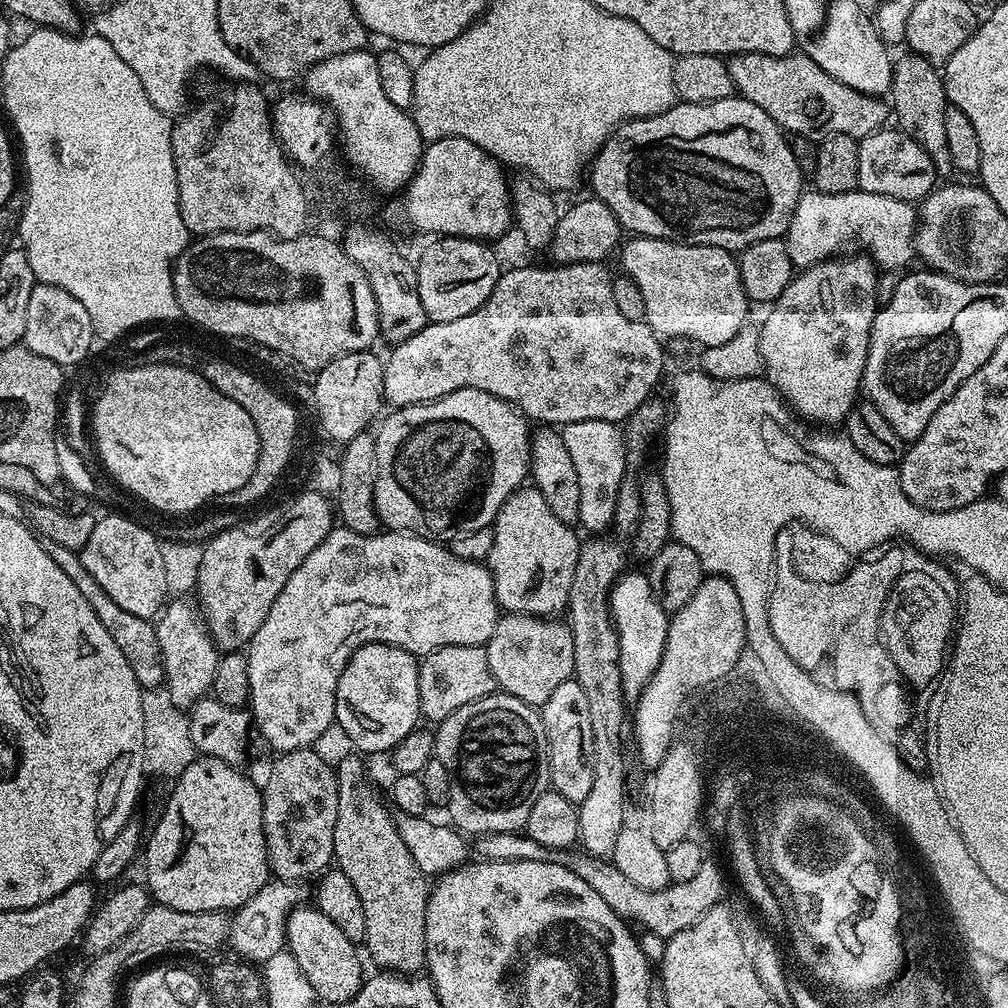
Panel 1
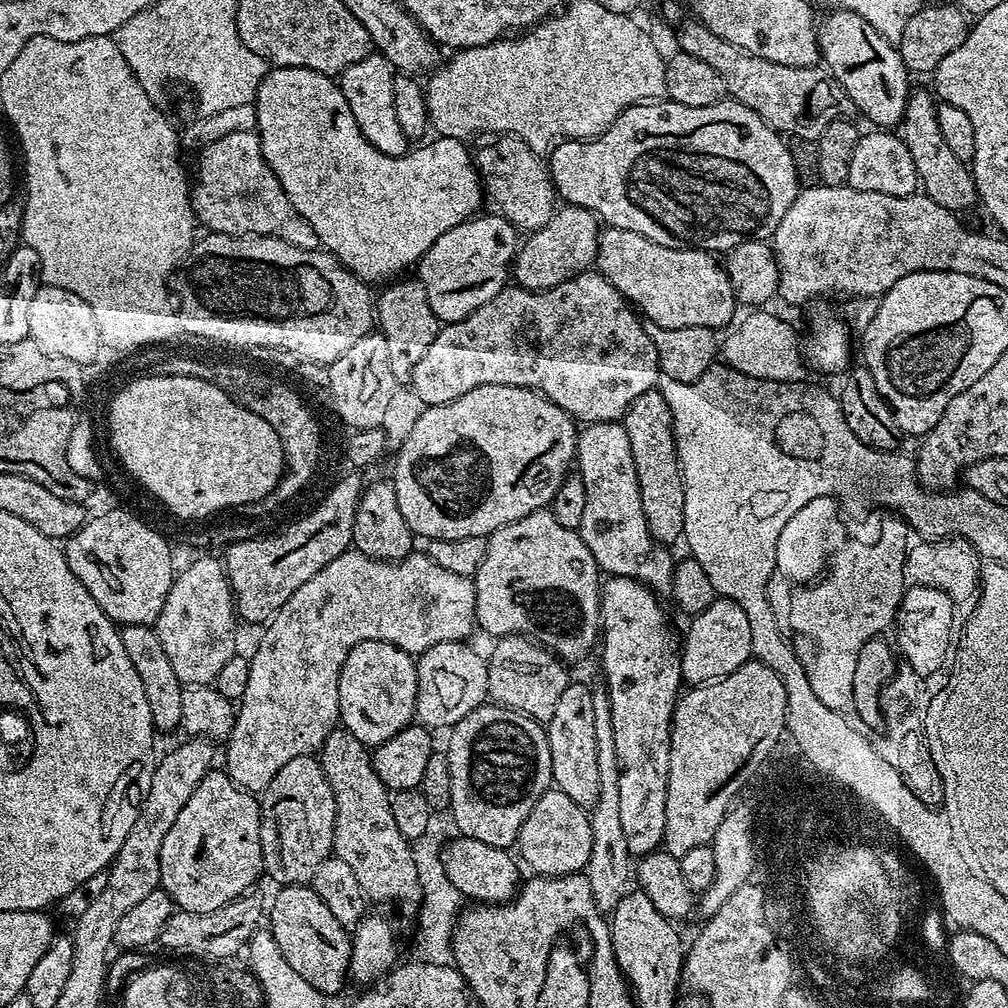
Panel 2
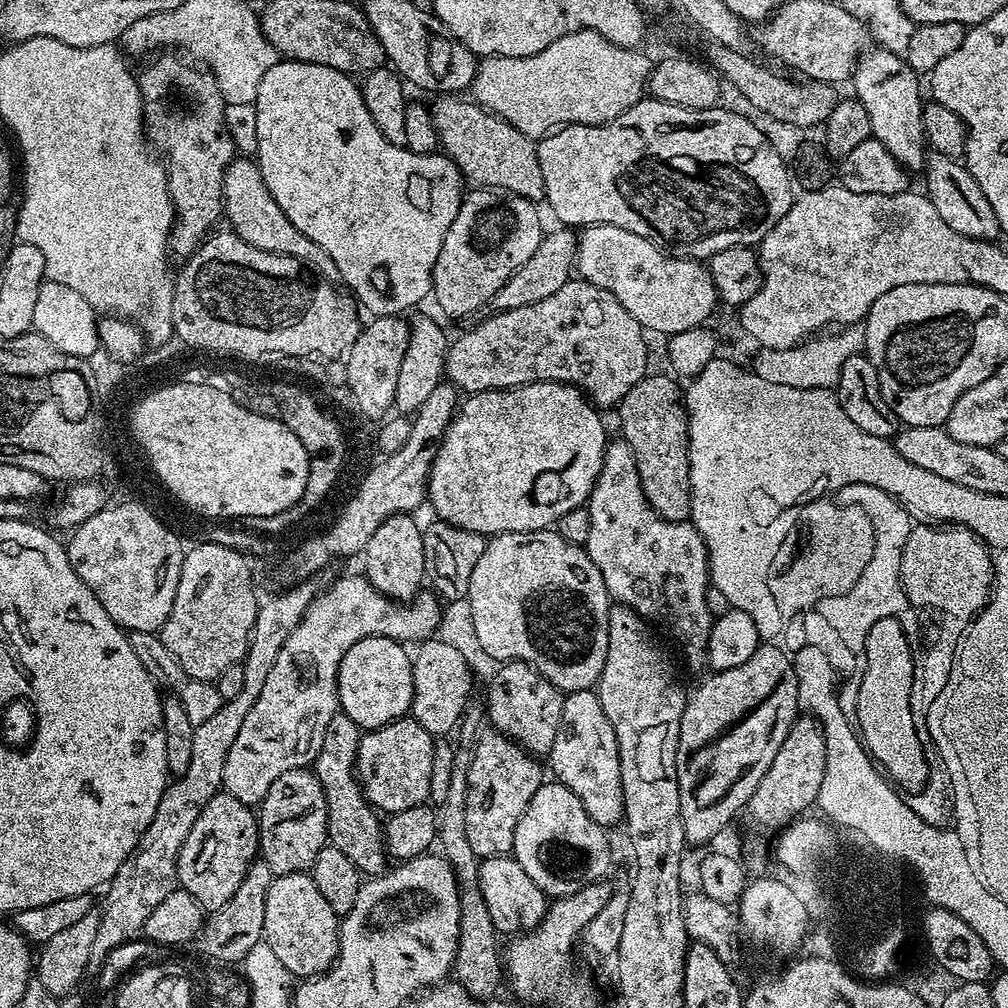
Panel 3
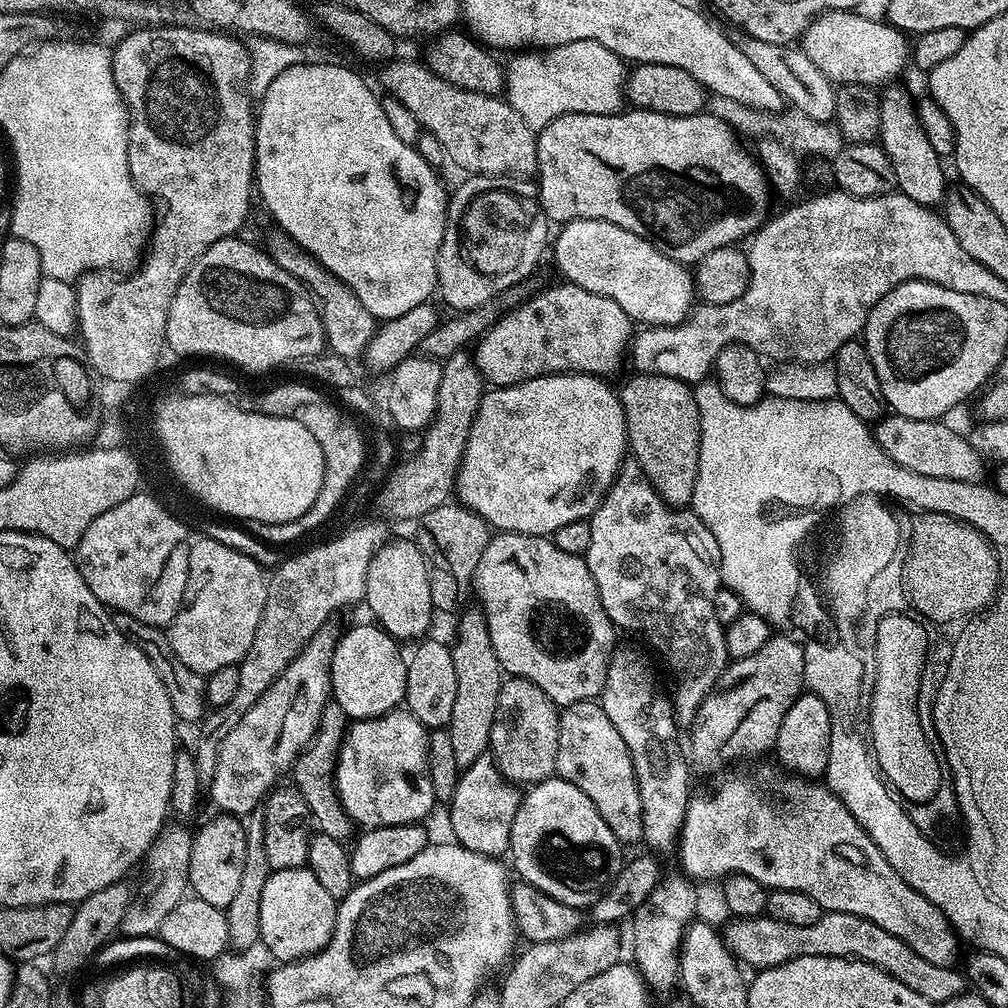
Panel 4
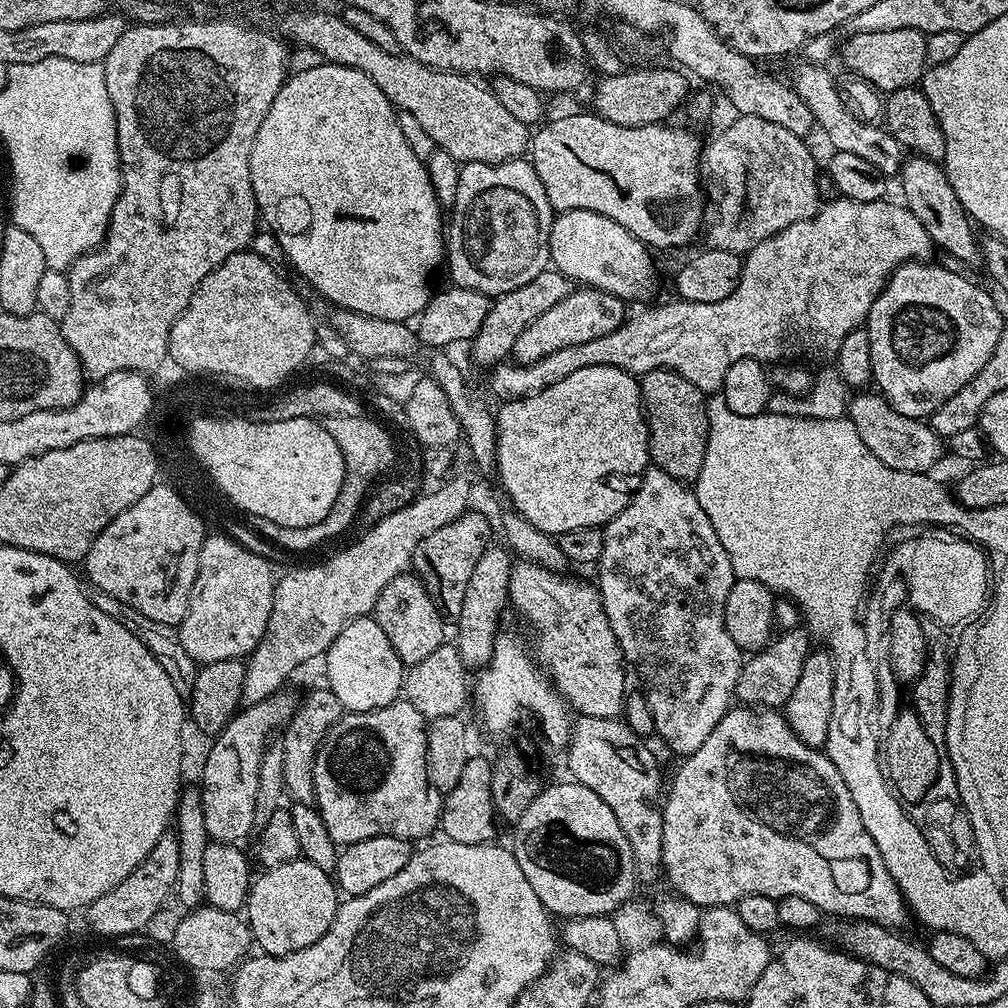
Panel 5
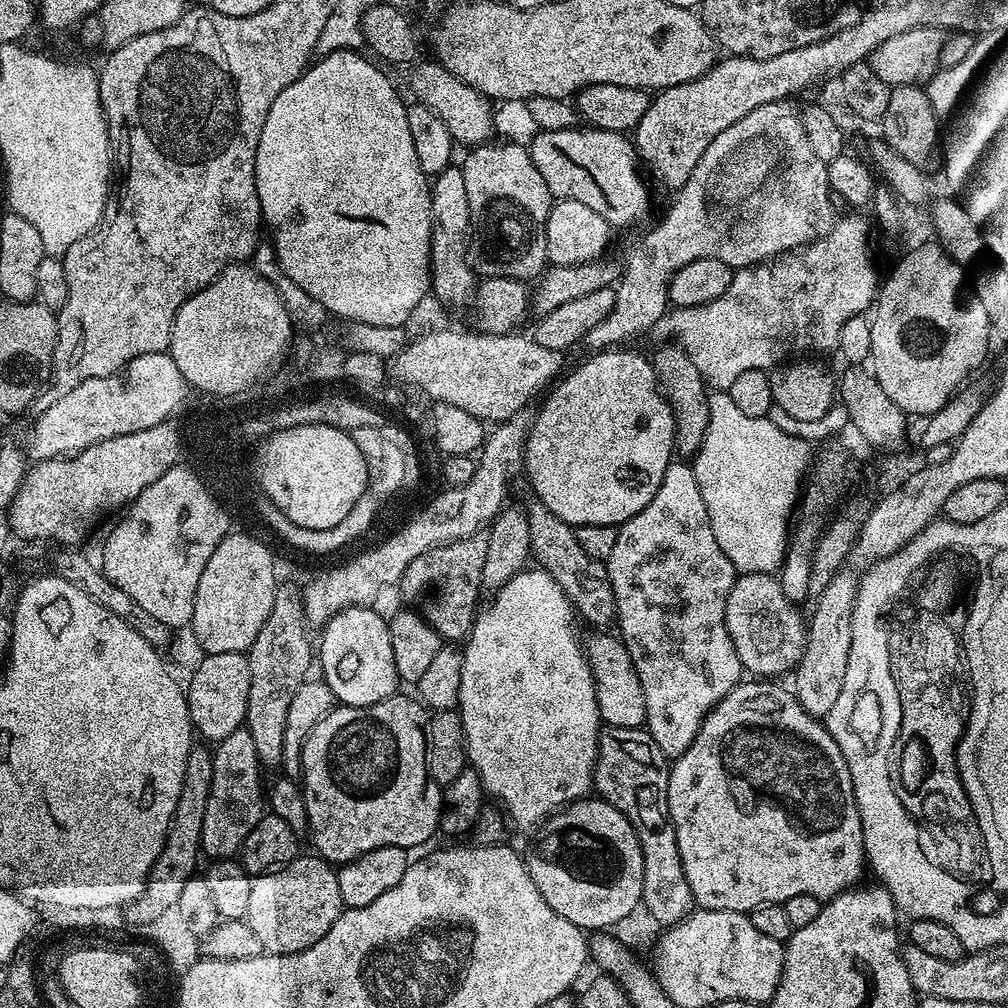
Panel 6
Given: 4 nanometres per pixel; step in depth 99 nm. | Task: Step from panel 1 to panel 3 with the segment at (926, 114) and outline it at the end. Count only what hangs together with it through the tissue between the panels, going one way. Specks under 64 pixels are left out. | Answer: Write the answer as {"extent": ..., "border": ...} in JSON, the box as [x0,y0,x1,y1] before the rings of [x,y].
{"extent":[922,151,1000,241],"border":[[[929,151],[924,162],[922,179],[928,201],[934,206],[934,210],[938,210],[942,222],[946,222],[950,230],[975,240],[995,241],[1000,236],[998,218],[990,202],[986,202],[986,194],[982,194],[982,186],[974,182],[974,178],[960,160]]]}

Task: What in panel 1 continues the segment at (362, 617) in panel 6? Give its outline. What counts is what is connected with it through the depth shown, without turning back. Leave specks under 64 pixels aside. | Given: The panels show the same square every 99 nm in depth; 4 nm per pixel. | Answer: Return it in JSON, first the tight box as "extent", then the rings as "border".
{"extent":[335,644,421,753],"border":[[[363,644],[338,678],[335,723],[361,753],[391,753],[406,734],[421,723],[418,678],[420,666],[413,653],[393,644]]]}

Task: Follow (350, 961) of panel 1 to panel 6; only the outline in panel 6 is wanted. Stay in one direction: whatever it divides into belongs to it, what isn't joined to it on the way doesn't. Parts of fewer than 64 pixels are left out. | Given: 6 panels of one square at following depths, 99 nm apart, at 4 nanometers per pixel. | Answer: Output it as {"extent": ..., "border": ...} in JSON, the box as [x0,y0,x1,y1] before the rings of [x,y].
{"extent":[246,854,345,956],"border":[[[301,854],[283,868],[253,879],[246,922],[258,934],[265,953],[281,956],[301,952],[314,946],[334,926],[345,909],[336,874],[337,869],[321,856]]]}

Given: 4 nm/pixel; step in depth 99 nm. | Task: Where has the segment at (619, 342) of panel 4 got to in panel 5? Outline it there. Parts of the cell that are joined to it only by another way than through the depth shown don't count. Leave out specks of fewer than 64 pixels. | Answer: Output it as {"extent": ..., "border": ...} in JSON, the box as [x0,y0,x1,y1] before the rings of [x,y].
{"extent":[512,286,626,364],"border":[[[587,286],[577,287],[570,298],[562,298],[546,314],[541,314],[522,330],[518,342],[514,342],[512,356],[517,364],[533,364],[554,350],[562,350],[562,346],[578,346],[578,342],[590,342],[590,338],[602,338],[602,334],[610,334],[626,319],[625,301],[609,292],[599,292],[596,288]]]}

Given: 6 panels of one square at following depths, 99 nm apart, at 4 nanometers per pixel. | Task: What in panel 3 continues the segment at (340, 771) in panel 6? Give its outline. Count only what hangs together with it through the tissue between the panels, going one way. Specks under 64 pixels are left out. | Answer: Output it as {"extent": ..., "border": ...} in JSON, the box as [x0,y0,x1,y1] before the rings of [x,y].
{"extent":[356,718,434,814],"border":[[[411,718],[365,731],[356,755],[356,779],[373,808],[384,814],[408,810],[428,800],[434,738]]]}

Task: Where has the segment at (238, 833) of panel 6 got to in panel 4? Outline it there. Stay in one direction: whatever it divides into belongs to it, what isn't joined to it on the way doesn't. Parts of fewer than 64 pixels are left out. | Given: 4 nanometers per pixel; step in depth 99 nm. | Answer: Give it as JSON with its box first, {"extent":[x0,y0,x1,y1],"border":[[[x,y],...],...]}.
{"extent":[210,630,332,818],"border":[[[322,630],[308,643],[292,660],[290,666],[283,674],[273,682],[270,690],[246,710],[242,722],[234,726],[234,730],[223,733],[218,744],[216,754],[216,769],[214,778],[210,782],[212,788],[212,800],[217,804],[221,813],[247,818],[257,811],[265,803],[269,792],[273,791],[275,782],[279,776],[287,777],[292,771],[301,752],[308,747],[309,742],[315,738],[316,731],[322,718],[322,710],[330,702],[332,695],[332,638],[328,630]]]}

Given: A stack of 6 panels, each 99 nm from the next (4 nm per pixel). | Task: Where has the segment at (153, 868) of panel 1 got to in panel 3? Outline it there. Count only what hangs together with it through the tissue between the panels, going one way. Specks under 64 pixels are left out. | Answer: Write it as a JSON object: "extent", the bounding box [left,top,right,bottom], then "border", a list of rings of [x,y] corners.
{"extent":[176,790,259,910],"border":[[[221,790],[206,802],[194,826],[190,826],[190,834],[186,834],[182,850],[178,850],[176,878],[179,887],[189,892],[205,910],[226,906],[234,890],[242,886],[242,878],[246,878],[246,870],[257,859],[259,847],[257,813],[249,805],[238,802],[238,798],[229,792]]]}

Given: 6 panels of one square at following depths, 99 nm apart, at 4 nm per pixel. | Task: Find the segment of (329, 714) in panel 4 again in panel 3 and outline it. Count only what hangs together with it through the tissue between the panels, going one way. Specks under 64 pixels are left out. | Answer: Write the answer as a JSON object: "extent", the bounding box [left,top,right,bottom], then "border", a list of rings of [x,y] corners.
{"extent":[314,711,389,876],"border":[[[337,711],[326,726],[322,750],[316,756],[314,771],[326,794],[328,807],[328,839],[331,847],[342,850],[361,873],[379,876],[389,867],[382,816],[364,796],[360,781],[356,779],[356,755],[362,730],[345,712]]]}

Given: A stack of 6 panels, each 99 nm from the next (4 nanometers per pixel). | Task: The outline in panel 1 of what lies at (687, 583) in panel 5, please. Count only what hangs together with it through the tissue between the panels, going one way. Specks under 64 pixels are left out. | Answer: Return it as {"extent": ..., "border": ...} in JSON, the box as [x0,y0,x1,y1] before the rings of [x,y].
{"extent":[559,420,630,534],"border":[[[605,420],[570,422],[569,424],[563,425],[563,427],[559,429],[559,433],[560,437],[562,438],[562,442],[566,442],[566,450],[570,453],[570,462],[574,462],[574,471],[578,474],[578,490],[580,491],[578,494],[578,510],[580,511],[580,518],[578,521],[579,527],[581,529],[584,527],[586,531],[592,532],[588,534],[604,534],[600,532],[604,532],[607,530],[607,528],[611,529],[613,527],[612,519],[616,513],[616,499],[618,498],[621,488],[625,487],[626,484],[626,480],[624,480],[624,471],[626,471],[628,468],[628,455],[630,455],[630,449],[626,443],[625,433],[622,431],[620,424],[611,424]]]}

